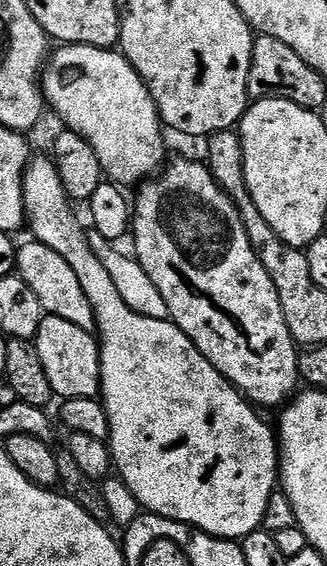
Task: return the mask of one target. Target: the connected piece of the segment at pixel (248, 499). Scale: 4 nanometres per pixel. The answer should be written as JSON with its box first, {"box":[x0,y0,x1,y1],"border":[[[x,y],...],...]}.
{"box":[23,155,281,541],"border":[[[50,155],[39,156],[30,161],[26,172],[23,173],[23,211],[25,213],[25,224],[38,243],[49,246],[49,250],[57,250],[69,266],[73,266],[73,274],[77,274],[77,280],[81,282],[81,290],[85,290],[85,298],[89,298],[89,306],[93,306],[95,315],[95,326],[99,345],[99,365],[101,366],[101,403],[108,416],[110,428],[109,447],[111,463],[119,479],[123,480],[125,486],[136,496],[140,509],[146,510],[153,515],[161,515],[167,519],[175,519],[179,524],[190,524],[201,532],[208,532],[211,536],[218,536],[221,540],[242,541],[244,536],[250,532],[260,531],[265,518],[265,506],[269,506],[269,498],[277,490],[277,477],[281,472],[281,448],[277,443],[276,433],[258,416],[256,409],[250,400],[243,395],[239,389],[233,387],[222,374],[215,369],[213,362],[193,346],[193,342],[182,332],[176,324],[170,320],[154,320],[137,314],[129,306],[125,306],[125,298],[113,286],[113,280],[109,278],[109,270],[101,266],[101,258],[93,254],[93,248],[87,241],[88,233],[83,232],[79,220],[75,217],[72,201],[69,199],[65,186],[61,182],[61,174],[57,170],[54,159]]]}

